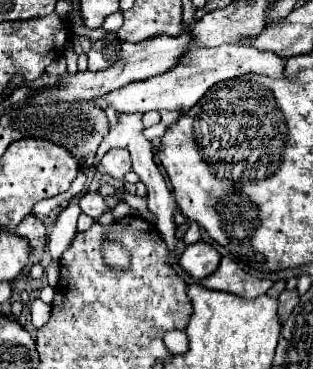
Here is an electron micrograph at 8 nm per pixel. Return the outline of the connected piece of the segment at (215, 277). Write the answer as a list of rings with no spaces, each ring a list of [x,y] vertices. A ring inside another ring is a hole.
[[[221,258],[219,268],[201,280],[201,284],[209,290],[219,290],[219,292],[231,292],[243,298],[257,298],[265,294],[273,282],[269,280],[259,280],[251,274],[247,274],[243,268],[239,268],[237,262],[229,258]]]

